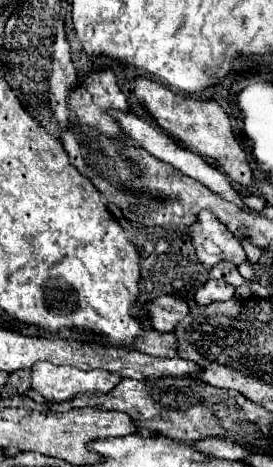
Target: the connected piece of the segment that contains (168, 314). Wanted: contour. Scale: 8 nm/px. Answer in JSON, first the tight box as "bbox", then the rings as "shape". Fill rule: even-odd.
{"bbox":[150,296,190,332],"shape":[[[160,296],[150,302],[150,322],[160,332],[174,332],[178,322],[190,314],[190,300],[180,296]]]}

